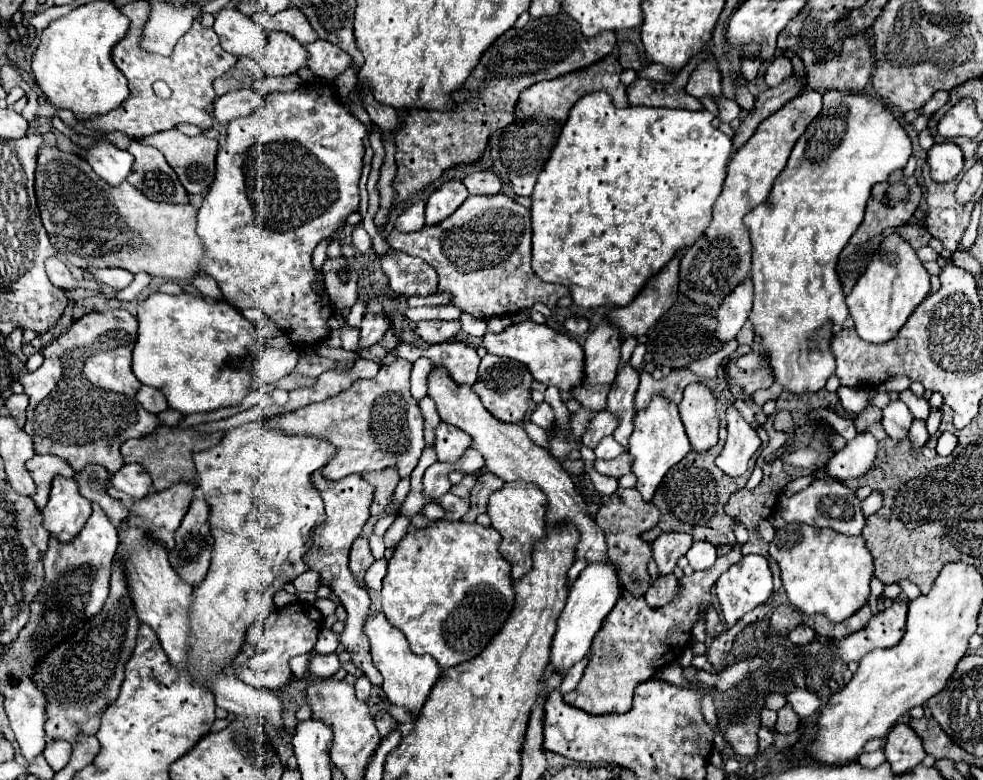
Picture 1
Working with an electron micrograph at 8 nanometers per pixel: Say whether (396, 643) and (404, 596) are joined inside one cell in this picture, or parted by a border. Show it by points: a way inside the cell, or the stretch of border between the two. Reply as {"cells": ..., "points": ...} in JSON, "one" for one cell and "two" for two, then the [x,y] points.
{"cells":"two","points":[[380,610],[385,614],[391,625],[401,630],[402,634],[405,634],[413,653],[417,655],[429,654],[433,656],[433,659]]}

